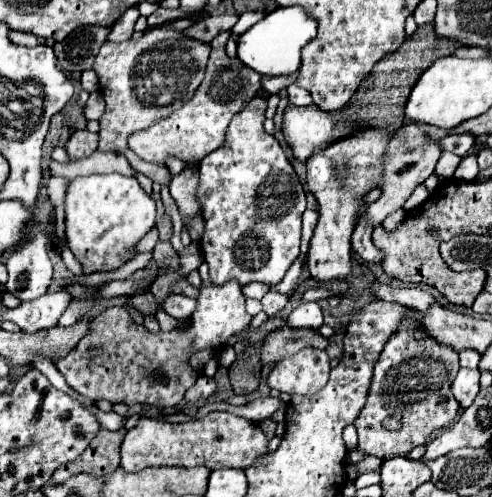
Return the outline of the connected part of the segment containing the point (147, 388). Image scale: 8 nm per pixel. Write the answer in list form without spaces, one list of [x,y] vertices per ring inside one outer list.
[[[236,280],[224,282],[222,286],[200,284],[198,290],[200,290],[200,294],[196,298],[196,310],[190,318],[192,326],[176,328],[172,332],[152,334],[152,332],[144,330],[144,326],[134,328],[130,322],[130,314],[126,312],[124,306],[112,306],[90,322],[86,336],[76,344],[76,348],[72,348],[68,352],[66,358],[60,358],[56,362],[56,368],[62,372],[66,382],[76,392],[80,392],[82,396],[86,396],[90,400],[104,398],[112,404],[122,402],[126,406],[148,404],[148,406],[156,406],[160,410],[178,406],[184,398],[184,392],[196,382],[196,378],[202,374],[204,364],[214,356],[214,352],[218,348],[222,348],[230,336],[246,330],[252,320],[252,316],[244,310],[244,296],[242,296],[241,286]]]

